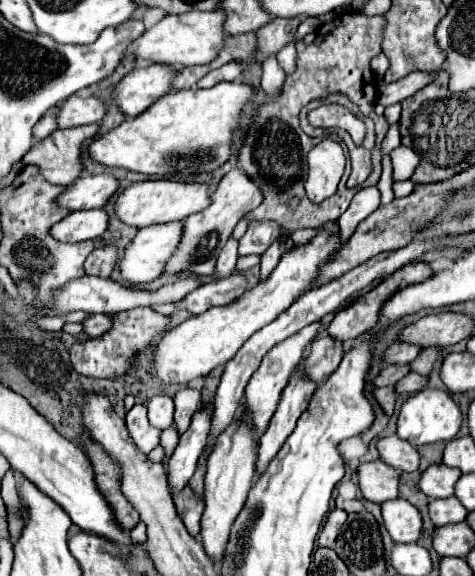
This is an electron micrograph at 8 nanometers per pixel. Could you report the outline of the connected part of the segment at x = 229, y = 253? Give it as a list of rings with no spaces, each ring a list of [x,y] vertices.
[[[230,237],[230,239],[228,239],[228,243],[224,245],[224,249],[222,249],[220,257],[218,257],[214,279],[228,277],[228,275],[234,271],[236,259],[238,259],[238,239],[232,239],[232,237]]]

